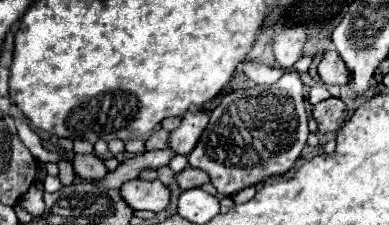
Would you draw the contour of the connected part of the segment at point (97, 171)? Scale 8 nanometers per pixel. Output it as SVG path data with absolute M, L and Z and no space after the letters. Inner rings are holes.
M74 154L72 166L74 166L74 172L84 180L100 180L108 172L102 158L98 158L96 154Z

